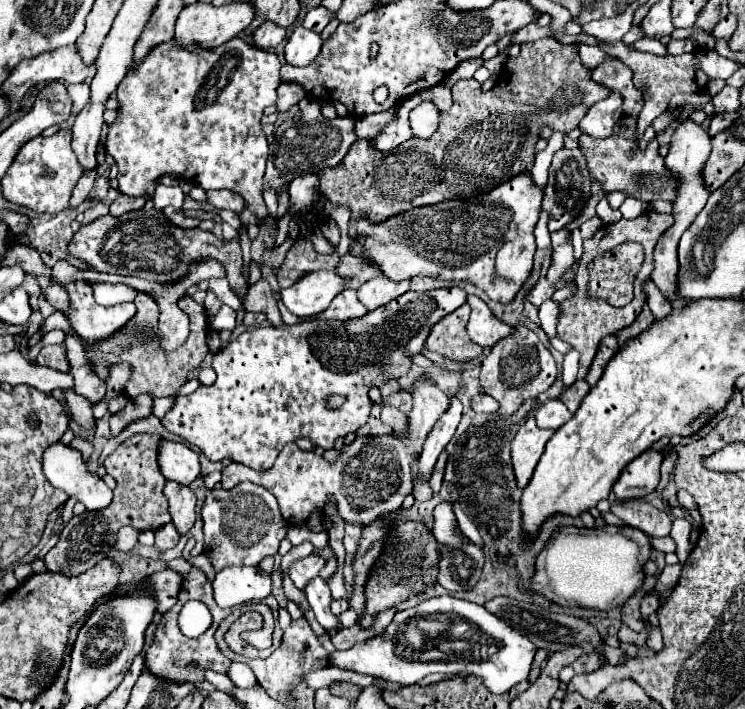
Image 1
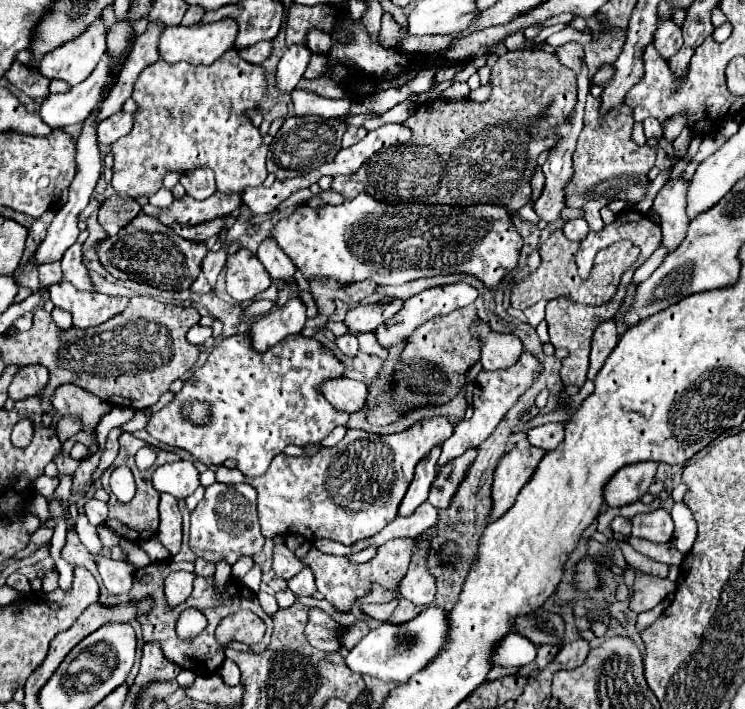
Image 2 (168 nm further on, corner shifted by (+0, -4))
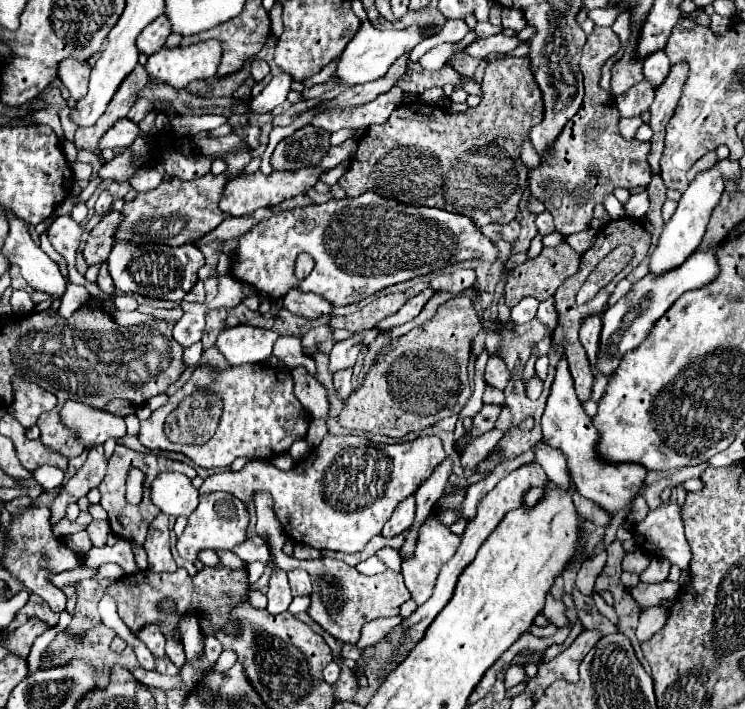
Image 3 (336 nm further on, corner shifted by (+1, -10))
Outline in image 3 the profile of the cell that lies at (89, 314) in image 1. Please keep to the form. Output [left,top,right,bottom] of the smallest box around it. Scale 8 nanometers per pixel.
[2,210,64,298]

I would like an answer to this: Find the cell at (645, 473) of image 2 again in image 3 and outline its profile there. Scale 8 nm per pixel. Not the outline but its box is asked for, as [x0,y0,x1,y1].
[540,358,648,514]

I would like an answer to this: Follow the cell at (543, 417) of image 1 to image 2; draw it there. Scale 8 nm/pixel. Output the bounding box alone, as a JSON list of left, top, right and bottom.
[527,422,563,452]

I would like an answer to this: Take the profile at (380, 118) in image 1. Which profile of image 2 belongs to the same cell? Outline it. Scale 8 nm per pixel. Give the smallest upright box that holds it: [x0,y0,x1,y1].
[343,126,367,148]

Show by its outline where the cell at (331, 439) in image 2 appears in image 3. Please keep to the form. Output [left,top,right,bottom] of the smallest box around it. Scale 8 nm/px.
[305,418,328,448]

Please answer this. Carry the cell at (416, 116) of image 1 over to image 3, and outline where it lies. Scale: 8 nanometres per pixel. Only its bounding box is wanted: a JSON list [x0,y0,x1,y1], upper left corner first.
[330,130,364,146]

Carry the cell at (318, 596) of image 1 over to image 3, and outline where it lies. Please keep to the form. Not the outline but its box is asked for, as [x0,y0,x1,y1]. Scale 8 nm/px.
[288,570,312,596]

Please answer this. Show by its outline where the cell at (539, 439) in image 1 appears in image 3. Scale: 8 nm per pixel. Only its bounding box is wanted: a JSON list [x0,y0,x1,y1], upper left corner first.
[378,464,547,680]

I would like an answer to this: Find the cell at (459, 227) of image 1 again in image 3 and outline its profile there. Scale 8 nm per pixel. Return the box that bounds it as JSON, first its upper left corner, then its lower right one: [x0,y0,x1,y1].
[228,192,496,306]

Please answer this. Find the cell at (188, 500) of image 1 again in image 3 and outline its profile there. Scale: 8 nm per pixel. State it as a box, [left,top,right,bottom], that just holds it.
[144,514,178,572]

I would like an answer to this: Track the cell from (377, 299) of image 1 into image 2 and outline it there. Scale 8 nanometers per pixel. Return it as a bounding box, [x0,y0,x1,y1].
[345,298,403,334]

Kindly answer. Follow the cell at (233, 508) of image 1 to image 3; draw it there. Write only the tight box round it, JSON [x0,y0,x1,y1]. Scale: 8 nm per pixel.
[176,492,248,562]

